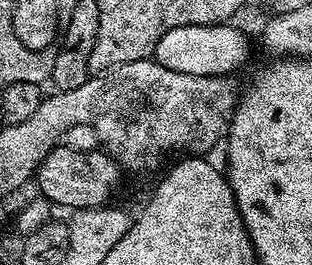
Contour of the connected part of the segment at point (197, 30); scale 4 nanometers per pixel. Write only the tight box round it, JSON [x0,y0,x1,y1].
[153,24,251,77]

